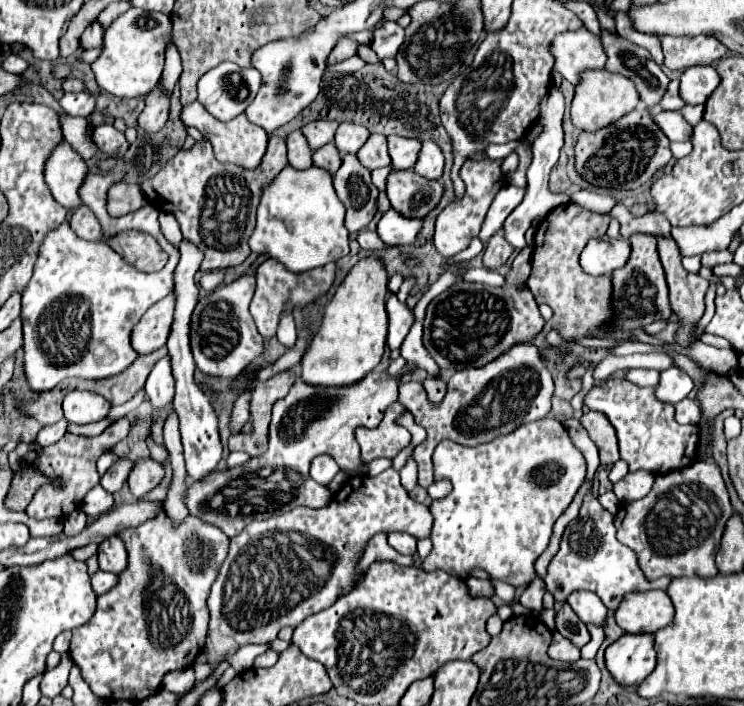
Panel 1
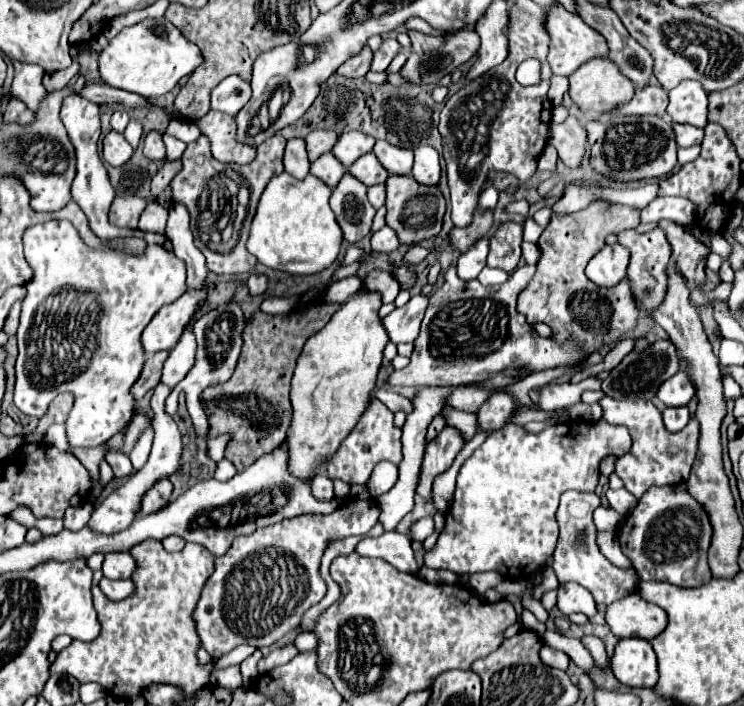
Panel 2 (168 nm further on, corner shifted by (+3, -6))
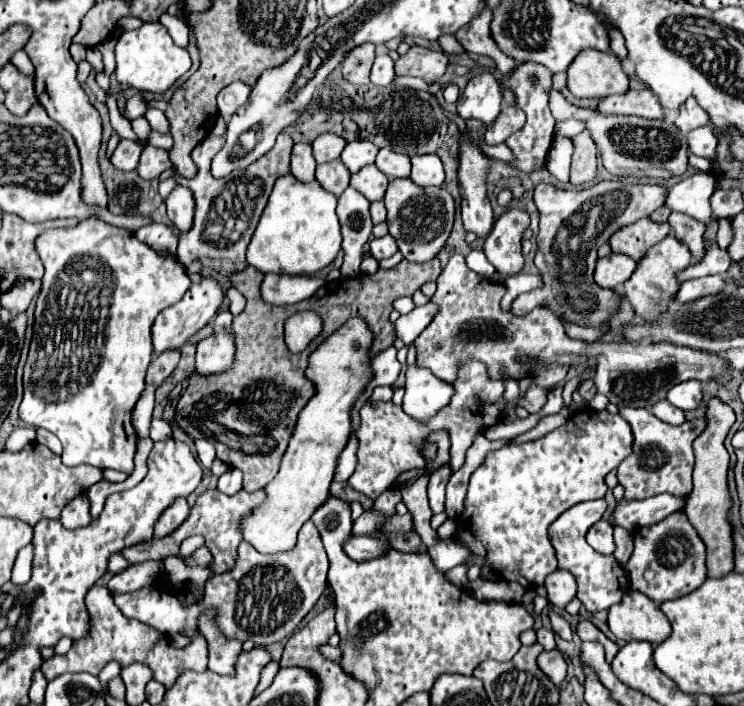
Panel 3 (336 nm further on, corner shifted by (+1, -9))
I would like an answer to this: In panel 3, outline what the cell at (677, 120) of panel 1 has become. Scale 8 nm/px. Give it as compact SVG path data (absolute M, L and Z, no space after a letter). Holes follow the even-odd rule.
M711 127L693 129L693 131L687 135L687 143L689 143L689 151L691 151L691 153L701 155L701 157L707 157L707 159L713 159L713 169L711 169L711 173L715 173L715 171L717 171L717 165L715 165L717 137L715 137L713 129L711 129Z

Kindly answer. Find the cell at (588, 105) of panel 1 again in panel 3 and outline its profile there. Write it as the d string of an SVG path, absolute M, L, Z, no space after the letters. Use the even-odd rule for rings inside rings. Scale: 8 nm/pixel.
M581 51L567 69L567 89L575 97L609 97L625 93L629 79L613 53Z

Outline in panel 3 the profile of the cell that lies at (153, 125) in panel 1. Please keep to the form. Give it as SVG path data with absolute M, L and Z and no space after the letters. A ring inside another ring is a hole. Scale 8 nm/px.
M147 145L141 153L141 161L139 161L139 167L137 167L137 173L141 179L159 179L159 175L163 171L167 171L171 167L171 161L169 161L169 153L165 149L157 149L153 145Z

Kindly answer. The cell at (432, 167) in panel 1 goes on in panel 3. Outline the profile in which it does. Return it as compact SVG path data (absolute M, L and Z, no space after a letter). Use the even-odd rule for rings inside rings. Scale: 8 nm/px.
M415 155L411 159L411 181L415 185L435 185L441 187L445 181L445 173L443 173L443 163L437 155Z

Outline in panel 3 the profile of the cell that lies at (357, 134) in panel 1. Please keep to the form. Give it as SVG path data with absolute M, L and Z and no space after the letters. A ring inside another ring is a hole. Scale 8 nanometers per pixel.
M351 141L347 143L345 151L341 153L341 161L347 165L351 173L357 173L361 167L375 163L377 157L377 147L371 145L369 141Z

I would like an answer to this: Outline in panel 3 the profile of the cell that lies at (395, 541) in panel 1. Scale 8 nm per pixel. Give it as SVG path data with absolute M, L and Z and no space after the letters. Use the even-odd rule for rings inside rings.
M351 535L345 543L345 555L353 561L369 561L375 557L381 557L383 553L389 551L387 541L381 539L371 539L371 537L357 537Z

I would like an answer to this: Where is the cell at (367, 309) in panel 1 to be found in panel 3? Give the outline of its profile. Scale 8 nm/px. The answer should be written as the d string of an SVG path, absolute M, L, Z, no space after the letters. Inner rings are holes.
M349 319L341 329L329 335L309 357L307 377L315 383L317 393L305 405L295 425L289 447L283 455L281 469L263 487L265 501L241 519L243 541L251 543L259 553L283 553L295 547L297 533L307 519L327 501L337 457L349 441L351 407L371 379L369 349L373 335L363 319Z

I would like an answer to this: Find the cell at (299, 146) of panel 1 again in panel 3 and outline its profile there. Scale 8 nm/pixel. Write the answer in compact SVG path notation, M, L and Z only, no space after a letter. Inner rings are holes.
M297 143L291 153L291 175L301 183L307 183L307 181L315 181L315 169L317 163L313 159L311 145Z

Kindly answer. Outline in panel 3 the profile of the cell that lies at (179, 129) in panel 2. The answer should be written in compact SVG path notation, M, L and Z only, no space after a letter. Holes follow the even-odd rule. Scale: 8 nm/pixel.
M149 109L147 113L145 113L145 119L149 121L149 125L151 125L151 129L157 129L157 131L161 131L161 133L169 133L169 123L167 123L167 117L165 117L165 113L161 111L161 109Z

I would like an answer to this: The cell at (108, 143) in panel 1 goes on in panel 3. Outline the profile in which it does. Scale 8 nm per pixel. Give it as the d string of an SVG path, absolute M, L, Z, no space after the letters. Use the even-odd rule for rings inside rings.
M121 139L113 157L111 157L111 163L115 165L115 169L121 169L121 171L133 171L137 169L139 165L139 155L141 155L143 147L135 141L127 141L127 139Z

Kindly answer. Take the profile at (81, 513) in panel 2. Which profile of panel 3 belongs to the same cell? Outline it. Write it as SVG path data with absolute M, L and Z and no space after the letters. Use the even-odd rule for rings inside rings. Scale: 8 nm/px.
M85 493L77 495L75 499L71 499L71 503L67 503L67 507L61 511L61 523L67 529L79 529L91 523L89 499Z

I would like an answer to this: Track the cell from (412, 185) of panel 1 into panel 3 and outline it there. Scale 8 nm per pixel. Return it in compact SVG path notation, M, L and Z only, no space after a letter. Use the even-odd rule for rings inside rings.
M391 179L385 193L385 207L389 233L395 237L399 251L407 261L423 263L437 257L451 233L455 219L455 201L443 187L419 187L411 179ZM423 193L427 195L427 207L421 207L415 201L415 197Z

